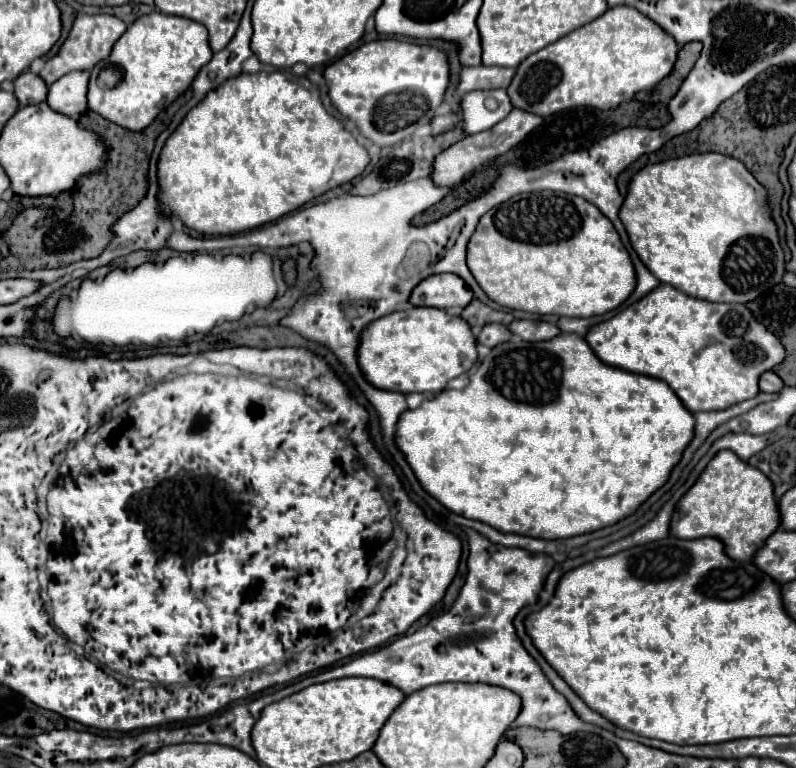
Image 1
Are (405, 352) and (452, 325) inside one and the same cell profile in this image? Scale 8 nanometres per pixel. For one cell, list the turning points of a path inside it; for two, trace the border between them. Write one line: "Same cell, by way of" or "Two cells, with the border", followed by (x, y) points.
Same cell, by way of (403, 363)

